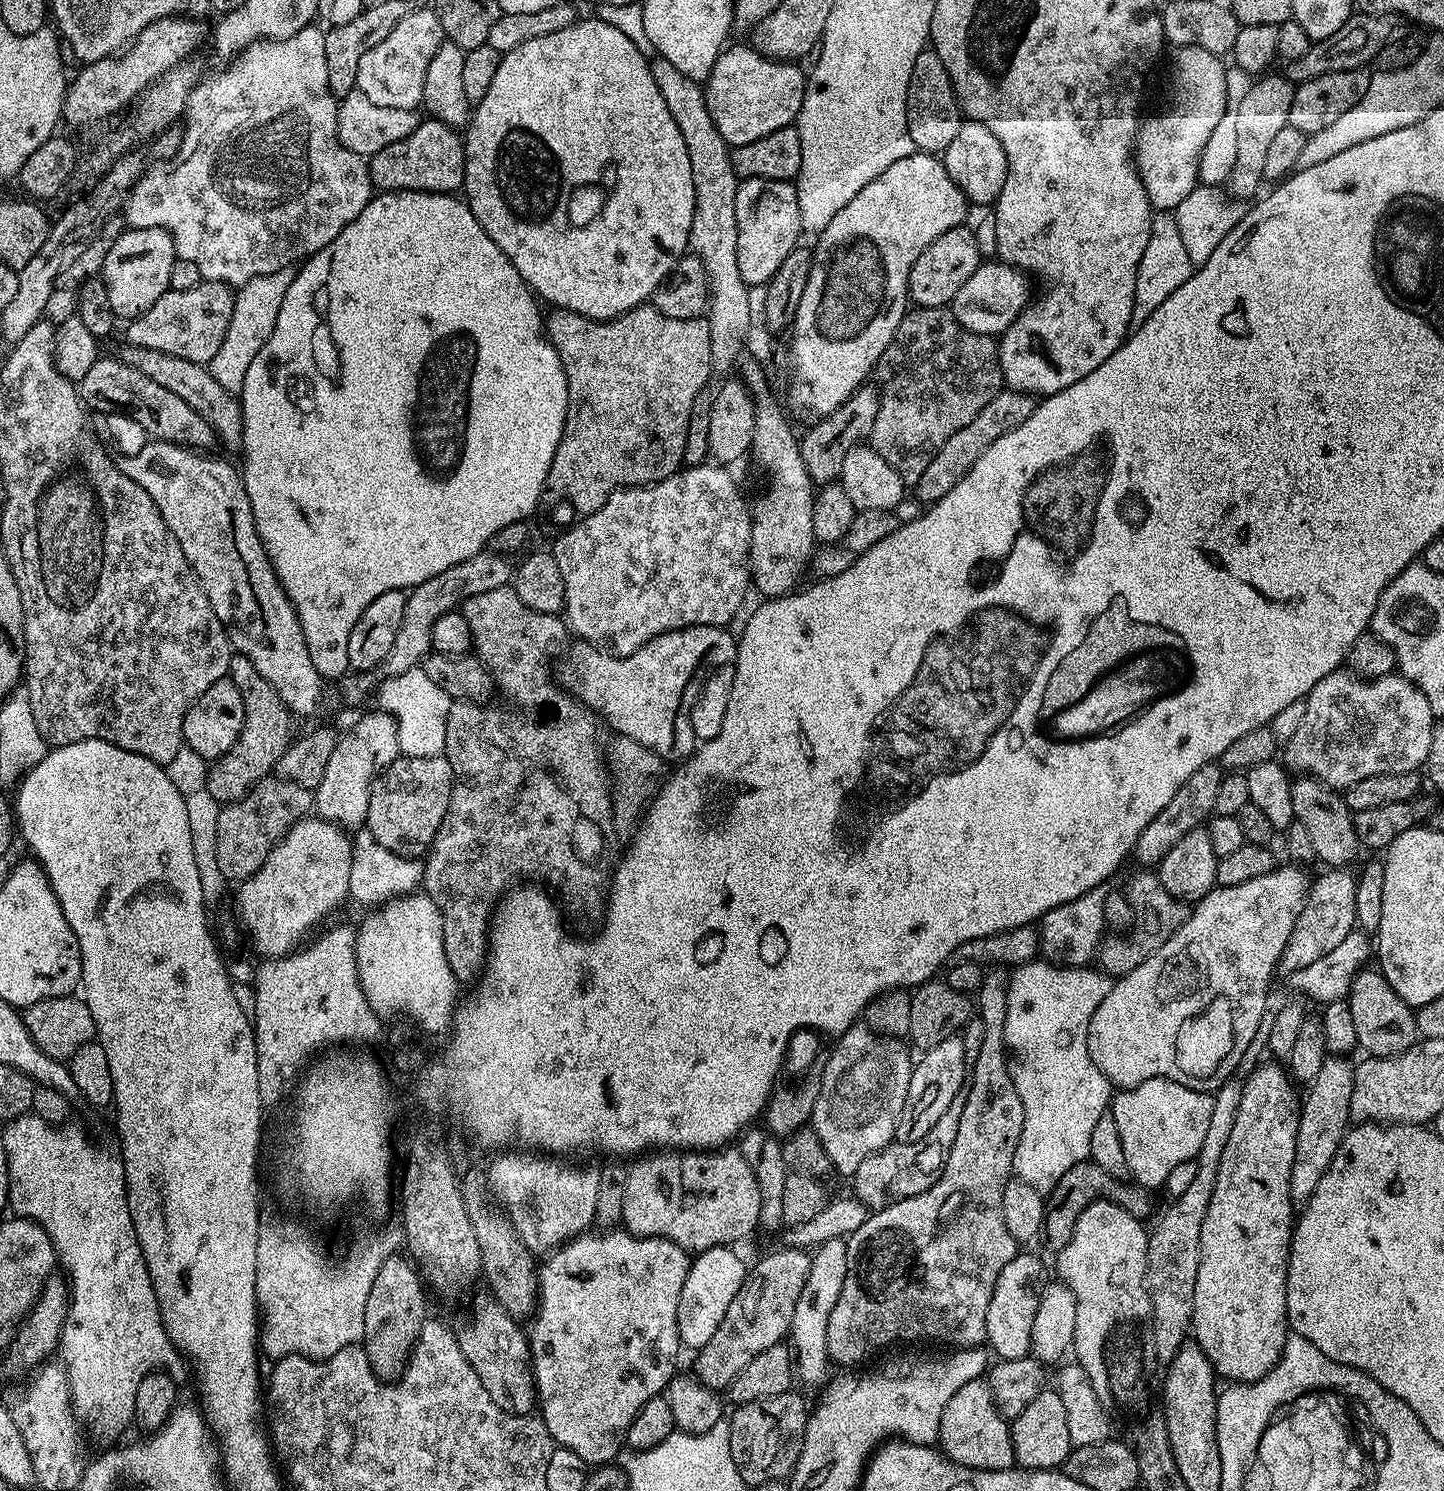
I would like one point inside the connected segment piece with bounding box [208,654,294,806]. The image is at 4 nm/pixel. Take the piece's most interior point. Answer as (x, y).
(267, 734)

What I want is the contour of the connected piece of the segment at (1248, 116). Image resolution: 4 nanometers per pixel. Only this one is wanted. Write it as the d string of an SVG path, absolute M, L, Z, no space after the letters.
M1284 74L1272 75L1261 75L1259 79L1252 82L1248 93L1241 98L1236 112L1234 108L1234 134L1238 138L1238 154L1234 158L1234 170L1230 170L1226 188L1236 198L1252 195L1255 197L1261 191L1261 189L1259 190L1260 184L1265 183L1264 171L1266 170L1268 147L1272 145L1274 137L1278 135L1278 130L1287 126L1290 118L1290 102L1294 102L1296 93L1293 81Z

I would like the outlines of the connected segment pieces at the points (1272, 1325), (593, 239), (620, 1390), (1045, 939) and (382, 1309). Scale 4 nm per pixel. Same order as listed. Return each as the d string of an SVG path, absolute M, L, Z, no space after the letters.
M1261 1063L1255 1067L1243 1081L1242 1102L1238 1102L1238 1114L1234 1118L1234 1127L1230 1132L1230 1142L1222 1154L1222 1162L1218 1168L1218 1182L1214 1182L1214 1194L1210 1198L1210 1206L1206 1210L1206 1218L1202 1222L1202 1238L1200 1239L1200 1261L1198 1262L1198 1282L1194 1282L1194 1310L1192 1311L1191 1331L1195 1343L1210 1358L1212 1369L1217 1377L1237 1384L1253 1384L1260 1380L1270 1369L1275 1368L1282 1350L1290 1335L1288 1323L1288 1307L1286 1306L1286 1278L1288 1277L1288 1251L1292 1245L1292 1230L1294 1227L1294 1205L1290 1198L1290 1166L1294 1166L1294 1146L1298 1138L1298 1122L1300 1121L1301 1097L1296 1097L1298 1091L1291 1075L1279 1063Z
M595 18L577 19L566 30L555 34L542 34L542 38L530 38L522 46L503 53L494 82L486 90L486 98L475 105L468 121L464 141L464 186L468 209L486 230L488 237L510 258L514 270L525 280L528 287L541 301L549 300L552 308L565 308L591 320L613 320L632 308L639 308L651 301L656 287L672 273L672 267L689 251L691 222L695 210L694 182L697 176L690 170L690 154L686 154L686 142L682 142L682 130L670 115L670 109L654 82L649 57L644 56L626 38L626 34L614 30L607 22Z
M589 1230L561 1244L547 1257L548 1261L538 1268L540 1290L536 1311L531 1317L532 1329L527 1329L529 1345L532 1349L532 1377L536 1380L536 1399L538 1412L548 1427L548 1432L559 1447L574 1450L590 1466L604 1466L615 1461L622 1451L628 1435L630 1422L650 1402L650 1398L661 1395L667 1389L672 1377L677 1375L676 1359L680 1356L682 1345L678 1334L678 1302L682 1298L682 1286L686 1286L686 1274L692 1260L689 1253L674 1242L653 1236L632 1236L626 1230Z
M1101 886L1081 896L1073 896L1070 902L1050 910L1039 921L1040 951L1043 959L1061 966L1083 968L1097 959L1104 929L1104 907L1108 904L1107 887Z
M390 1254L384 1258L366 1298L367 1344L370 1344L370 1358L382 1376L392 1376L398 1372L406 1348L420 1328L424 1307L430 1303L419 1271L407 1257L401 1256Z

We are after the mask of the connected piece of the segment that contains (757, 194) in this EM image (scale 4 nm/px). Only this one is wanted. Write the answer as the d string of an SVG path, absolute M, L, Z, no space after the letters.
M770 178L741 179L736 184L734 210L737 214L738 273L748 286L767 285L786 256L802 240L796 185Z

